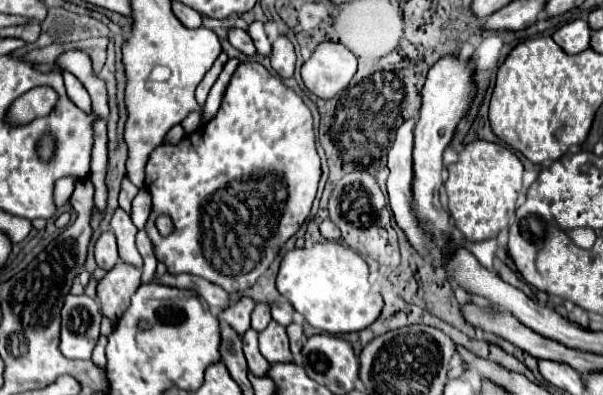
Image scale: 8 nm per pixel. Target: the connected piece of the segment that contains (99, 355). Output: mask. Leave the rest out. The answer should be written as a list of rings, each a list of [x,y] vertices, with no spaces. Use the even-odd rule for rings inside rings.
[[[100,335],[97,345],[93,349],[92,361],[99,367],[106,368],[106,354],[105,348],[107,345],[107,337]]]

